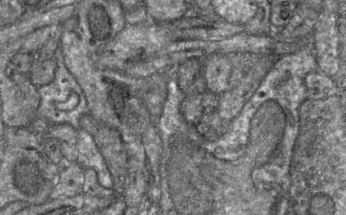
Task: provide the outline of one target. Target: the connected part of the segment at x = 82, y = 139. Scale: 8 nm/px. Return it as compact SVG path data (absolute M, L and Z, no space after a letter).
M77 129L78 164L96 171L98 181L105 188L113 187L113 179L107 164L94 140L94 137L85 129Z

